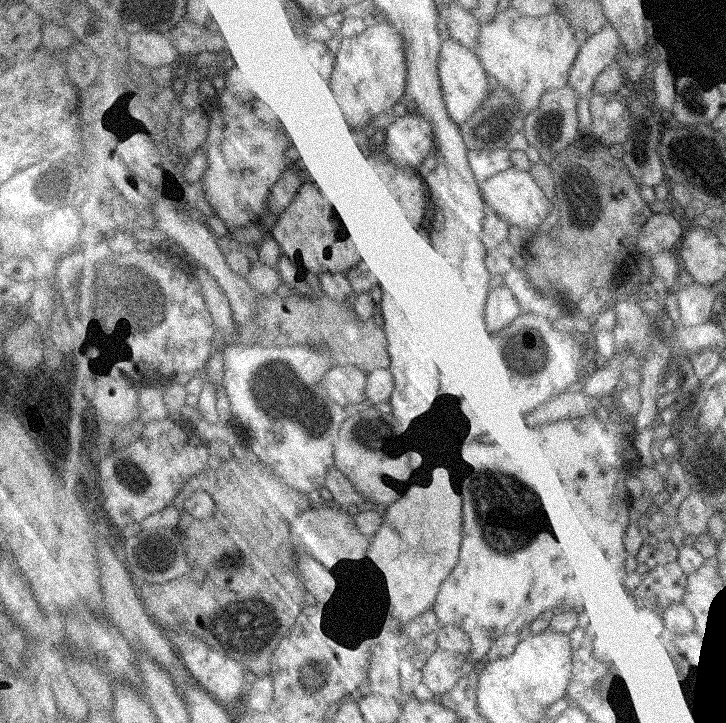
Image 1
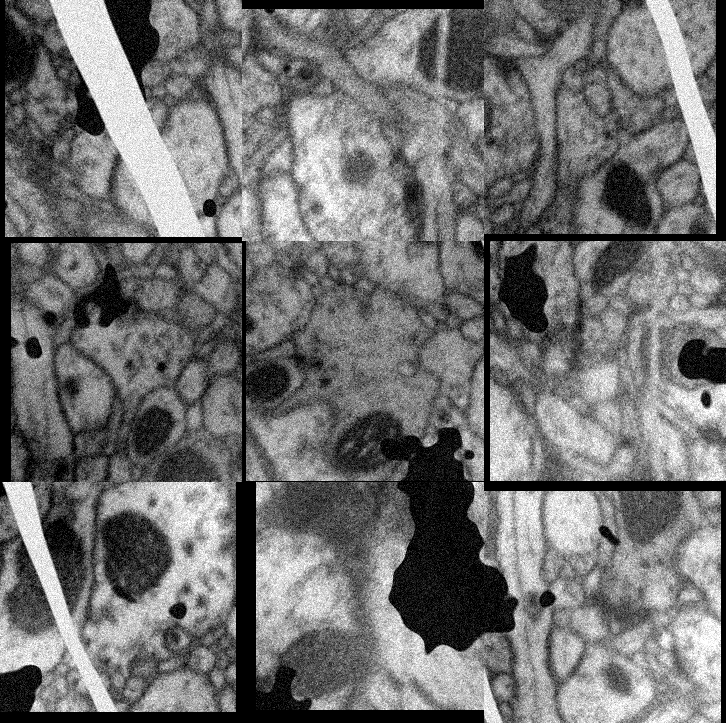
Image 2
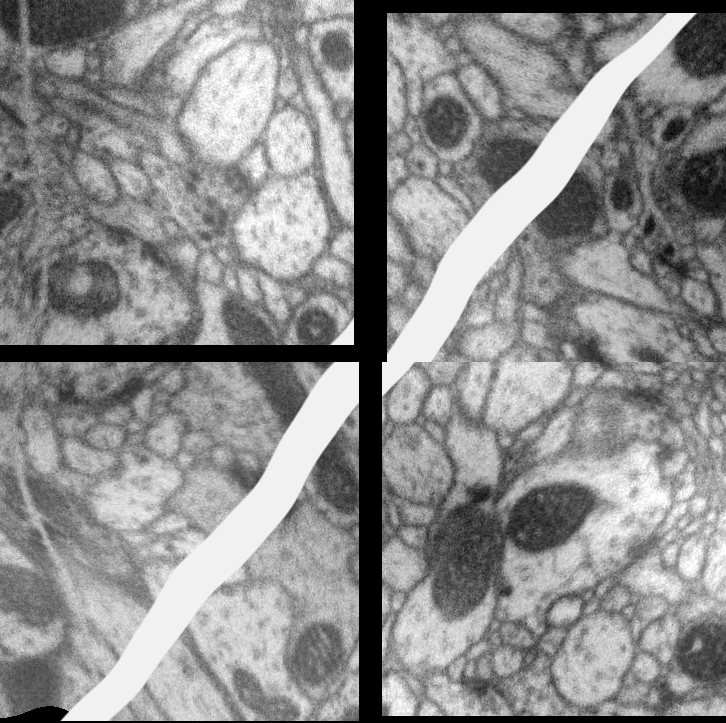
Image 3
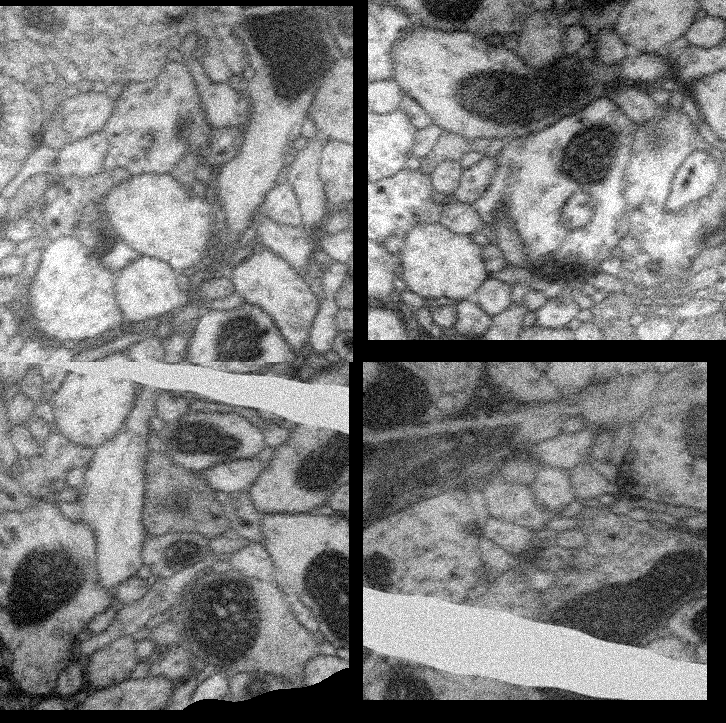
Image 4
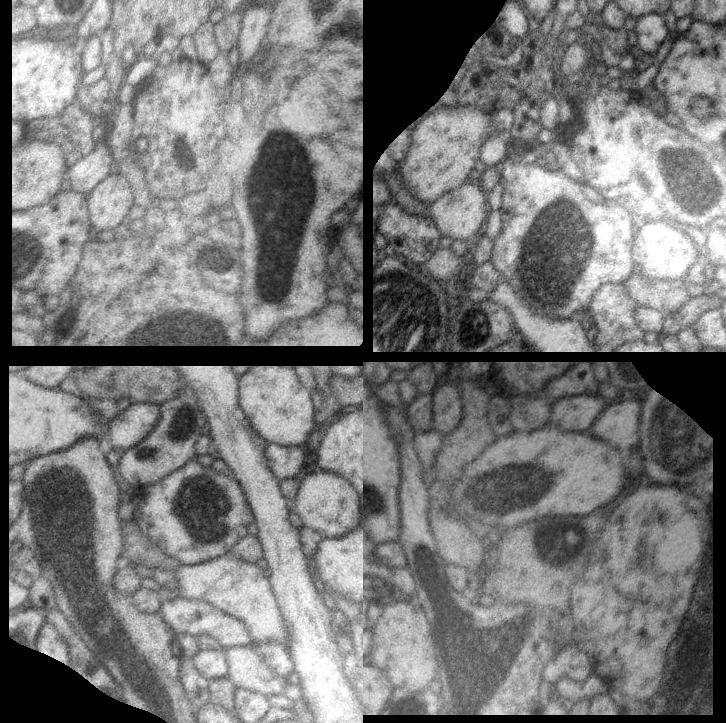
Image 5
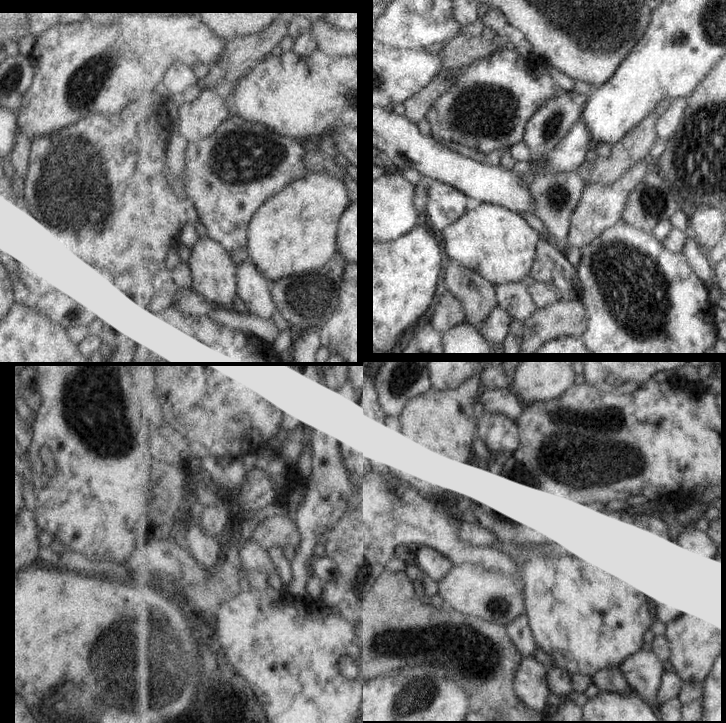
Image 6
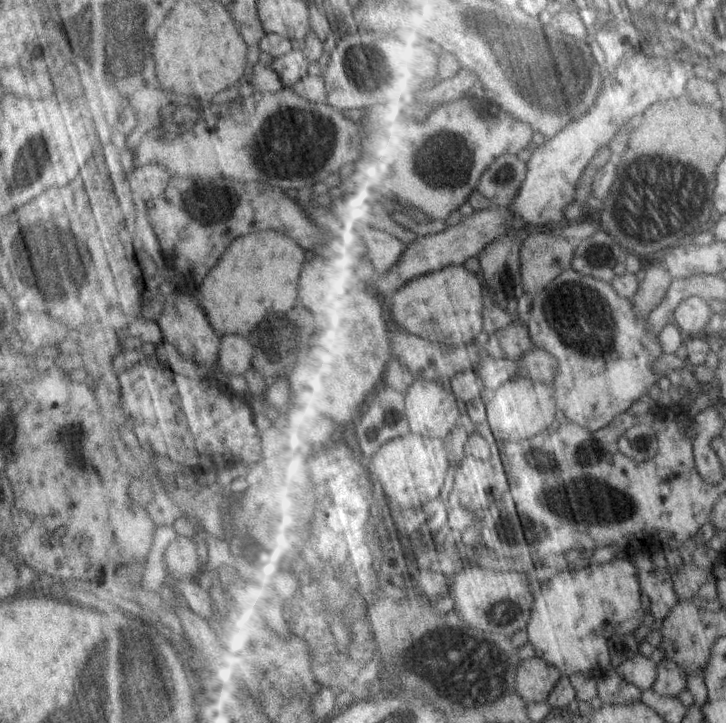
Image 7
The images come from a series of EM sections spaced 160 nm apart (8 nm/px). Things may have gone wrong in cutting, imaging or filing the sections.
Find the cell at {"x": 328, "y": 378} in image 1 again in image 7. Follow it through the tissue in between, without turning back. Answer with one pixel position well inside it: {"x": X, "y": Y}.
{"x": 433, "y": 412}

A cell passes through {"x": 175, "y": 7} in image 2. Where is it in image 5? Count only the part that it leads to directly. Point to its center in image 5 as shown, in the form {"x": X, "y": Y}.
{"x": 251, "y": 706}

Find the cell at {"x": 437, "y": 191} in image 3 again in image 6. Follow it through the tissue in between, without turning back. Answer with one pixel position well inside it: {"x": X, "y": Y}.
{"x": 495, "y": 240}

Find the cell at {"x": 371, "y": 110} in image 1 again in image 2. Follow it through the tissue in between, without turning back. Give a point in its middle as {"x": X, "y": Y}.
{"x": 188, "y": 167}

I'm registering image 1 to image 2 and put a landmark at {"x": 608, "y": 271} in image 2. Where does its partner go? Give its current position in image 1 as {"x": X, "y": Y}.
{"x": 40, "y": 210}

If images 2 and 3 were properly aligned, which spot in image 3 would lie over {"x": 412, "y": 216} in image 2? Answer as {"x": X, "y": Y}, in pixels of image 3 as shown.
{"x": 15, "y": 144}

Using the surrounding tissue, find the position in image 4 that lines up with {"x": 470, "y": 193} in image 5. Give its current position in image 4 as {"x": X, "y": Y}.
{"x": 95, "y": 677}

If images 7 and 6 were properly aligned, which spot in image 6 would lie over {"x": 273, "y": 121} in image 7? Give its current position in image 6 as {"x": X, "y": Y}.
{"x": 312, "y": 77}

